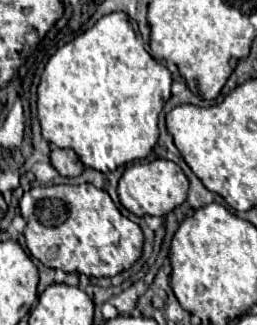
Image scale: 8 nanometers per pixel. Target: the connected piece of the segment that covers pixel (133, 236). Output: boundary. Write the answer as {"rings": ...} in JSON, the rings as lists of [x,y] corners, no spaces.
{"rings":[[[93,184],[31,188],[21,198],[21,214],[27,220],[25,240],[29,252],[49,268],[61,268],[63,272],[77,272],[85,276],[115,276],[127,270],[141,256],[143,250],[141,228],[119,212],[105,190],[99,190]]]}

